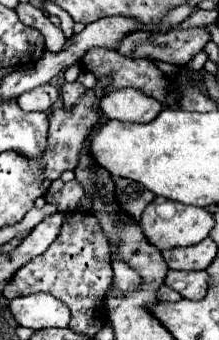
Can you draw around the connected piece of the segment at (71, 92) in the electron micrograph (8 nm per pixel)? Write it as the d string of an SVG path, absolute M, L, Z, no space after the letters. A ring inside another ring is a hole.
M73 81L73 83L63 83L61 87L61 99L63 99L63 105L65 109L73 109L73 105L83 97L85 89L79 81Z

